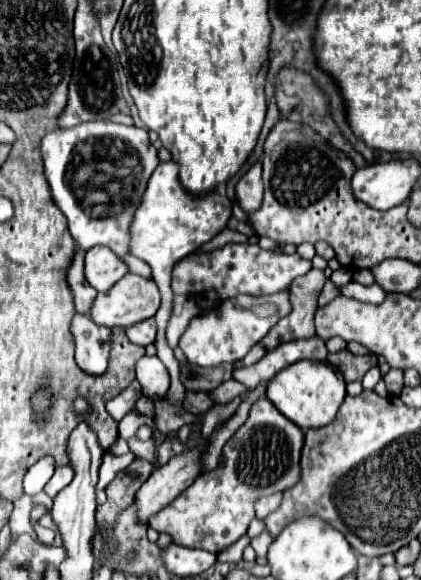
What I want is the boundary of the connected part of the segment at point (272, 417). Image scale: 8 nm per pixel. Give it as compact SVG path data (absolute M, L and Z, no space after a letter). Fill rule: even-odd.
M267 397L257 399L251 405L249 419L225 443L217 469L199 475L175 501L149 517L149 527L169 533L177 545L221 553L247 533L259 497L285 491L301 479L301 449L303 431L285 419Z

